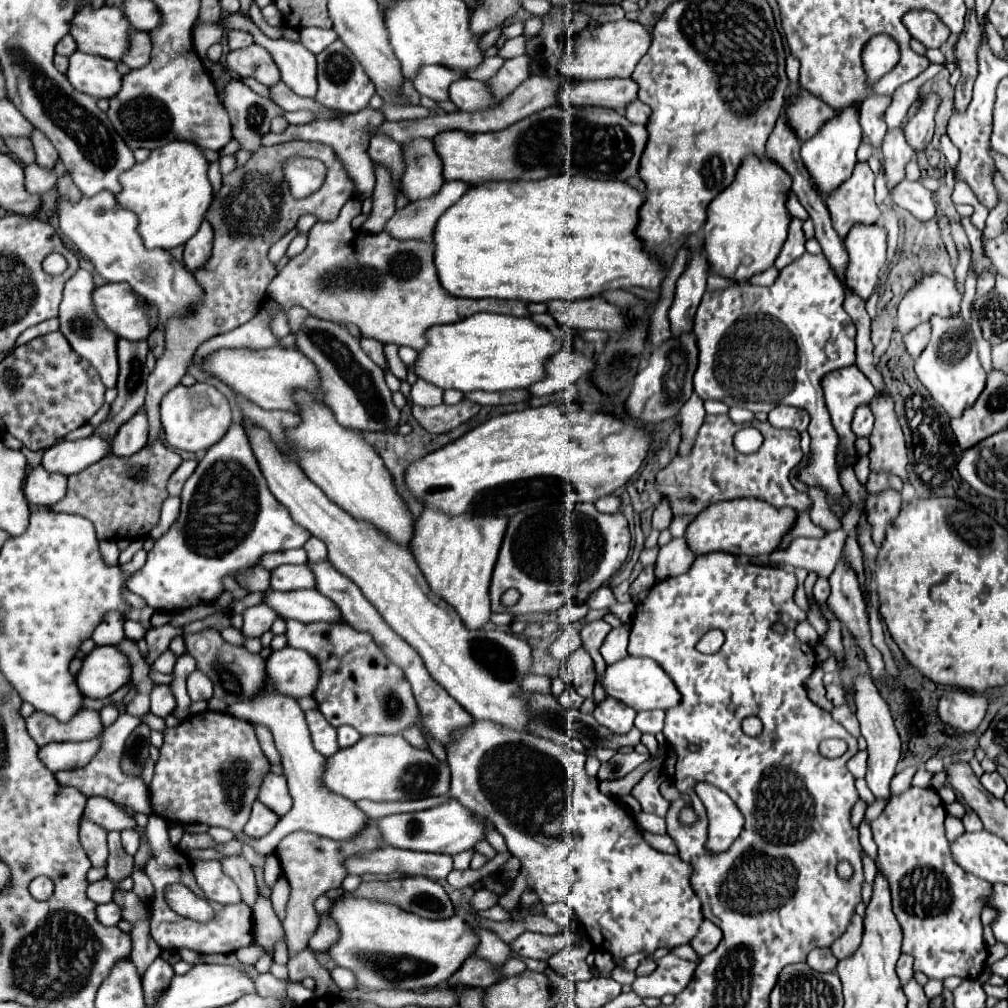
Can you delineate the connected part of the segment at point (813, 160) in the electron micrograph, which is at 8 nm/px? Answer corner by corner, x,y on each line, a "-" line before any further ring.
844,107
842,113
836,119
828,121
818,135
802,143
802,151
800,151
802,163
810,175
810,183
822,197
828,197
834,189
838,189
838,185
842,185
850,177
856,165
856,151
860,139
862,139
862,127
858,121
858,113
852,107

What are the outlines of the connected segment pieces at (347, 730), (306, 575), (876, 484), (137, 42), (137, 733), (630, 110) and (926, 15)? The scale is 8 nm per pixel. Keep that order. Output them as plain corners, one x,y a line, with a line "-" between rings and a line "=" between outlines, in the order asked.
350,725
338,727
338,745
340,745
342,749
354,745
358,739
360,739
360,733
358,733
354,727
350,727
=
280,565
270,571
270,587
276,591
314,589
314,575
306,565
=
870,471
866,489
868,489
870,493
878,493
878,491
886,491
886,489
896,489
896,491
900,491
900,489
902,489
902,479
890,475
890,473
874,473
874,471
=
132,31
130,33
130,49
126,51
126,57
122,57
122,63
126,63
130,69
138,69
150,61
150,37
144,31
=
140,725
134,729
134,733
128,737
126,741
126,749
122,755
122,771
130,777
140,777
150,749
150,727
148,725
=
634,99
634,101
630,101
630,105
626,105
626,119
632,121
632,123
646,125
650,113
652,113
650,107
644,105
640,99
=
910,11
902,21
908,27
910,35
924,47
940,47
950,35
950,29
946,29
940,17
932,11

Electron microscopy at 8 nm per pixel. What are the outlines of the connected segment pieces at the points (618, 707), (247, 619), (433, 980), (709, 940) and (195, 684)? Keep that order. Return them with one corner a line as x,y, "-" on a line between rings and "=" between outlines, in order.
606,697
600,705
594,709
594,719
610,729
612,733
628,733
634,727
636,711
628,705
622,705
620,701
614,701
612,697
=
264,603
246,609
244,613
244,625
242,625
242,635
244,637
260,637
264,631
270,629
270,625
278,619
278,615
=
344,897
342,901
336,899
332,905
332,911
328,913
340,927
340,941
328,951
330,957
336,961
336,965
356,971
358,983
362,987
370,989
426,989
436,987
448,977
452,977
462,963
474,955
474,945
478,945
478,937
474,937
474,931
462,917
454,915
446,921
430,921
422,919
414,913
406,913
404,909
370,901
370,899
358,899
358,897
=
704,919
704,923
700,925
694,941
690,941
690,947
698,953
698,957
704,957
704,955
708,955
710,951
716,949
720,939
722,939
722,931
712,921
=
200,671
190,673
190,677
188,677
188,695
190,695
192,701
200,701
200,699
208,701
212,697
212,681

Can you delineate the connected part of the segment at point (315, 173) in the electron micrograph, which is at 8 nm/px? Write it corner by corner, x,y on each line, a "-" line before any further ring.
292,157
284,163
284,175
294,197
308,197
324,183
326,167
318,159

